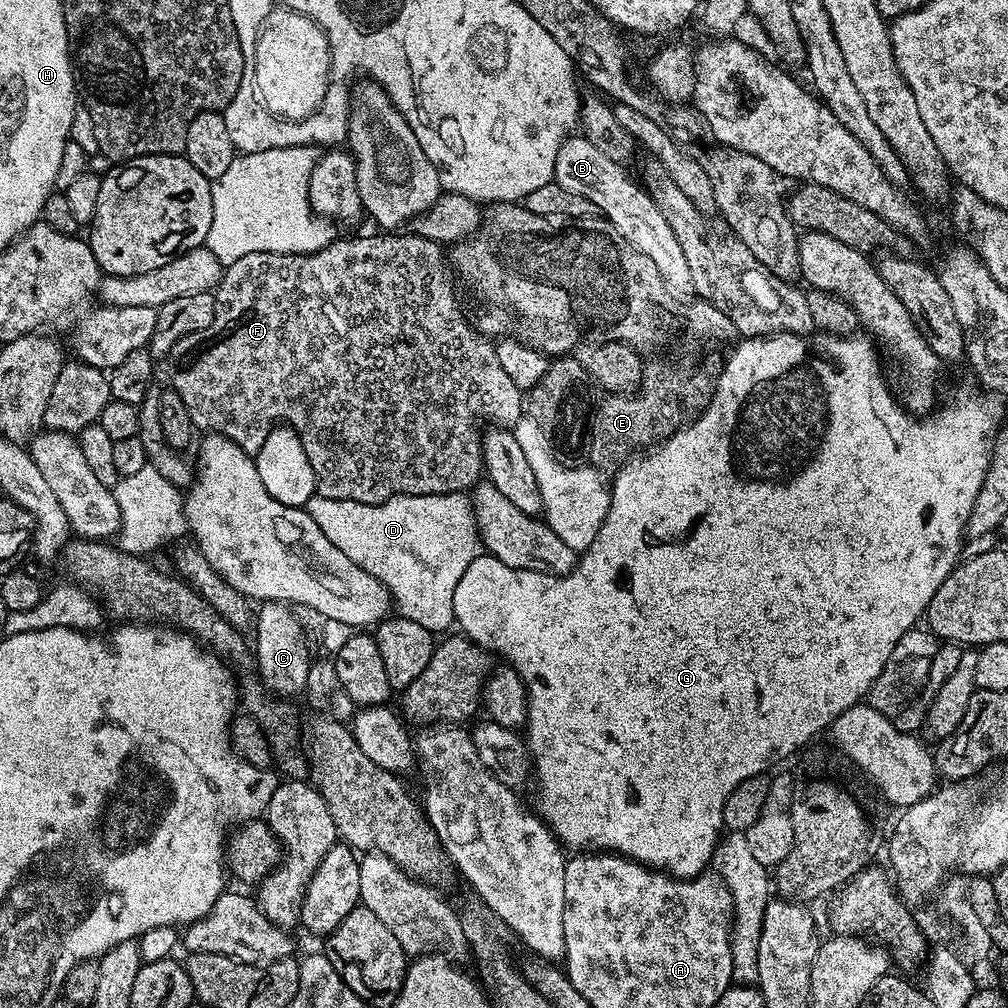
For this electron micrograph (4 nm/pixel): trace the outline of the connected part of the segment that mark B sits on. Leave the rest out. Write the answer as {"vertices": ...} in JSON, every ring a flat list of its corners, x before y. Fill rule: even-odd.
{"vertices":[[573,134,564,141,564,145,556,155,555,183,560,184,573,194,582,194,593,209,605,220,609,220,629,242,635,244,636,249,654,266,658,266,658,274,662,274,662,282,677,297,684,298,692,292,690,282,690,268,686,266,686,258,682,254,682,248,678,246,678,240,674,238,674,232,670,230,670,224,666,218,662,218,662,212,652,202,652,195,647,187,635,184,627,176,625,165,616,164,598,146,594,146,583,134]]}

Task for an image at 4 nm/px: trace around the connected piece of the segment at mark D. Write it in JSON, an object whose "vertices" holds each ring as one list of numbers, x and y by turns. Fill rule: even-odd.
{"vertices":[[447,492,437,496,392,496,381,504,314,495,308,499,306,511,314,522,318,522,318,530,322,530,322,534,326,534,326,538,330,538,330,542,338,546,346,558,350,558,350,562,362,566,362,570,374,574,378,582,387,586,399,615,418,622,418,626,426,626,426,630,433,634,447,633,447,628,453,627,456,619,454,590,458,586,458,578,466,574,466,566,470,566,470,562,474,562,482,552,476,515,471,499,464,492]]}

